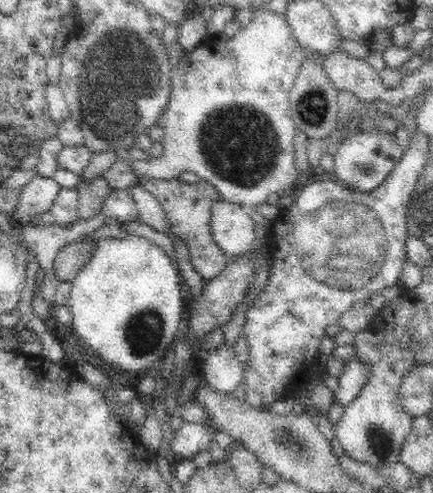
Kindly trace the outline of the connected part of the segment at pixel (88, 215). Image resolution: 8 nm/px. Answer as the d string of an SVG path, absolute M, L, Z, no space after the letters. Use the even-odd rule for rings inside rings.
M104 178L93 180L91 184L82 184L79 181L76 188L79 191L78 213L77 218L69 224L70 226L83 220L91 220L91 218L102 214L103 204L105 204L111 190Z

